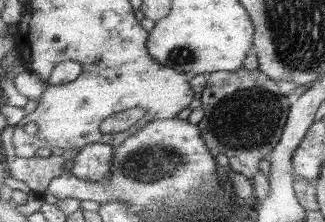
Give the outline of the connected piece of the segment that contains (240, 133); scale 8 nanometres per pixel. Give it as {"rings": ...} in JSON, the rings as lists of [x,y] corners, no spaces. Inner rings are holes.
{"rings":[[[243,67],[235,72],[208,73],[207,88],[200,99],[205,108],[205,120],[199,126],[209,148],[229,158],[231,168],[252,179],[260,172],[263,159],[270,158],[279,144],[292,104],[279,92],[278,81],[267,76],[260,68]]]}

